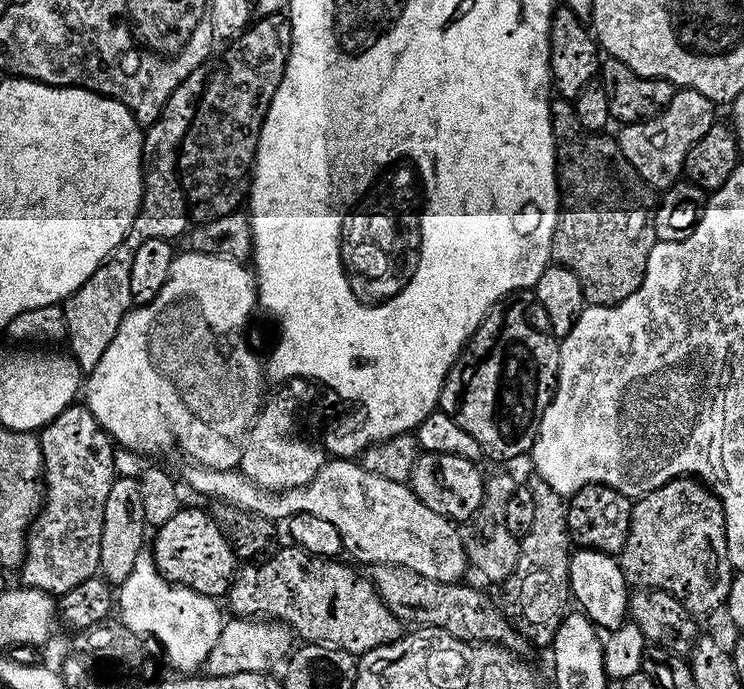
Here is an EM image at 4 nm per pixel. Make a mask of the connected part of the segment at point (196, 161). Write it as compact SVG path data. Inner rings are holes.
M284 12L253 19L244 33L225 48L220 65L208 72L204 93L176 158L188 215L196 224L228 215L245 203L260 127L270 110L274 90L282 82L288 51L292 49L291 23Z

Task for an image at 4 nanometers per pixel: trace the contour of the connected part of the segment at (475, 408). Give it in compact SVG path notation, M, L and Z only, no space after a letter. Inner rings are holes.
M517 290L497 302L440 387L439 411L450 414L472 435L489 461L516 460L523 452L531 453L542 414L556 393L560 340L547 331L539 332L528 321L527 308L533 304L533 293L528 290Z

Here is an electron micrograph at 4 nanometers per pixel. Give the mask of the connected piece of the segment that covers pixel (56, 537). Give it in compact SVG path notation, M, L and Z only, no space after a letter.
M73 402L69 408L62 410L62 414L58 414L58 418L54 418L45 428L39 429L38 435L44 459L44 502L36 519L32 521L31 528L28 529L28 548L24 551L24 563L20 565L18 575L24 579L21 580L23 587L37 588L43 592L49 592L53 598L59 598L70 590L74 590L74 586L78 586L78 582L86 582L86 578L97 575L100 567L98 550L102 546L102 514L106 510L106 498L110 494L110 486L117 478L118 469L116 469L116 456L112 453L112 448L114 449L112 437L100 427L94 414L83 403Z

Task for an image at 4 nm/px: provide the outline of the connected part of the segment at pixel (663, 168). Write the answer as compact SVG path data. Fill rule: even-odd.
M682 88L673 91L672 98L664 111L639 124L626 124L619 130L618 143L622 154L638 170L638 174L654 190L669 188L681 179L686 154L712 124L717 123L717 105L712 103L706 94L698 94L693 88Z

